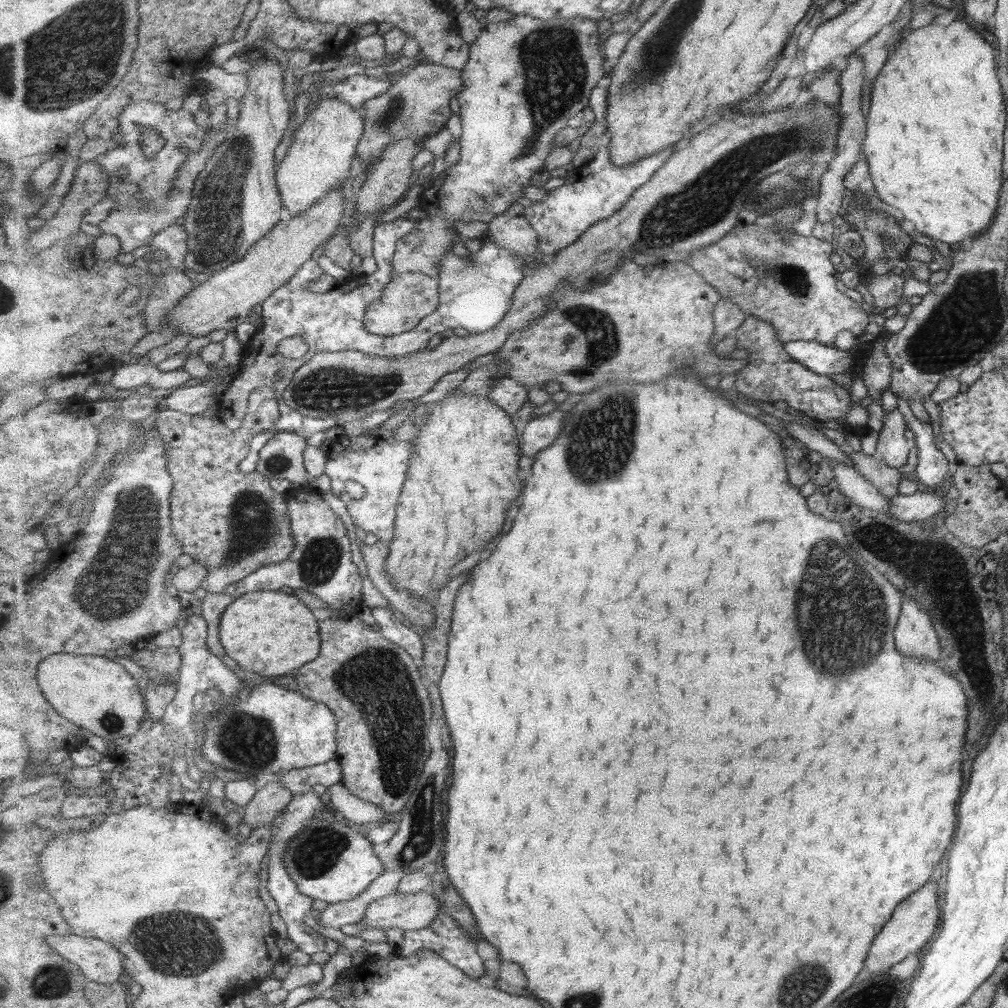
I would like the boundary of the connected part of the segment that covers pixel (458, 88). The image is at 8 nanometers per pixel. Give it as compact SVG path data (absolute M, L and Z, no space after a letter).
M427 62L424 65L413 64L403 73L395 85L391 85L385 94L368 100L361 108L364 118L364 135L356 150L360 159L367 158L364 175L368 175L369 165L380 159L380 154L396 140L405 137L426 140L445 127L451 118L451 98L464 90L463 73L456 68Z

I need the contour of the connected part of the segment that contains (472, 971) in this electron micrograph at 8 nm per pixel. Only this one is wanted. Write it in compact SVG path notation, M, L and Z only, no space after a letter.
M439 914L434 922L427 928L421 930L407 930L403 933L403 939L397 946L397 954L401 957L416 955L420 950L431 949L448 960L453 966L460 968L465 974L477 979L485 974L483 958L477 953L477 940L466 934L464 930L451 915Z

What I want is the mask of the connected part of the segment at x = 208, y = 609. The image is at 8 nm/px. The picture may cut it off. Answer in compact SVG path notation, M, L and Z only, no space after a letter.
M208 594L204 596L204 600L202 601L202 617L208 622L208 647L218 656L225 656L225 647L220 639L220 624L221 617L223 613L228 609L229 604L233 602L233 597L231 594Z

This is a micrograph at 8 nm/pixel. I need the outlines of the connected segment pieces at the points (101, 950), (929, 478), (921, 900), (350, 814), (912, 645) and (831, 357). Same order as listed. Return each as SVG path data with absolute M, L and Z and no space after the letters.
M77 934L49 936L46 941L63 958L75 962L90 981L111 984L126 970L125 957L109 941Z
M898 398L896 409L902 414L906 428L913 433L910 444L917 448L917 464L915 466L915 478L917 483L927 488L939 485L947 474L947 461L938 449L933 445L933 436L930 423L923 423L915 419L909 410L907 400Z
M925 883L921 888L912 892L905 900L897 904L893 912L875 936L869 947L869 956L866 956L864 970L873 973L885 971L887 968L903 960L909 953L923 950L936 932L939 920L940 907L937 905L936 884Z
M342 783L328 787L329 806L337 811L340 817L357 825L380 822L389 819L389 813L383 808L354 796Z
M913 602L900 604L900 613L893 629L895 650L904 656L930 658L940 661L937 636L931 628L927 614L923 614Z
M797 340L784 343L784 349L793 360L817 375L843 374L857 364L849 351L840 351L835 346L814 341Z

